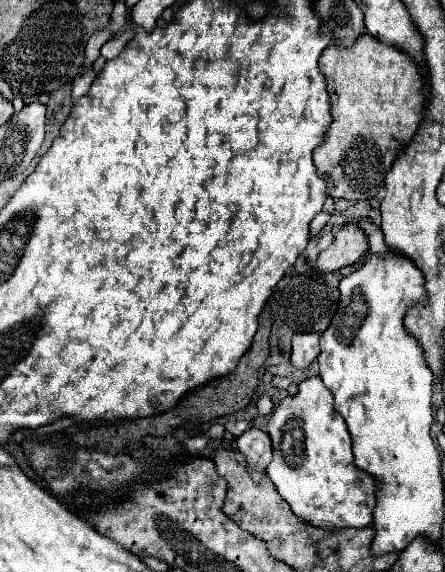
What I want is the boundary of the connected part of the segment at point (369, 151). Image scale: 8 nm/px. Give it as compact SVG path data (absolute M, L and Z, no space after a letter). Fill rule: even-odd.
M363 32L353 46L337 46L335 42L321 54L319 68L327 76L327 92L331 98L331 124L323 142L315 148L313 158L319 174L323 174L329 182L327 192L333 198L347 198L347 200L367 200L375 198L383 188L385 174L389 172L399 144L407 142L419 122L423 120L423 106L425 106L425 78L421 66L403 50L383 44L373 38L369 32Z

